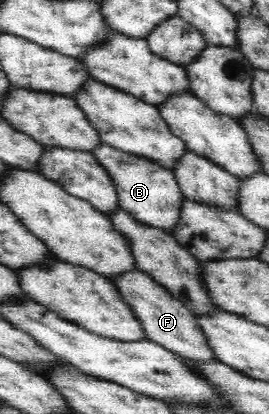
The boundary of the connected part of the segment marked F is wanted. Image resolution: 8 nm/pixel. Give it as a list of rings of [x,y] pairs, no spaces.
[[[134,268],[134,270],[131,270],[129,273],[119,274],[112,282],[115,285],[115,288],[118,289],[118,293],[122,295],[124,303],[128,304],[131,311],[136,315],[137,321],[148,341],[162,345],[166,350],[183,357],[186,361],[206,362],[217,360],[217,355],[215,355],[215,352],[212,351],[209,344],[207,344],[207,336],[203,334],[202,327],[199,326],[196,314],[191,313],[185,305],[180,301],[177,301],[176,298],[170,296],[161,285],[158,285],[156,281],[153,281],[150,278],[150,275]]]

